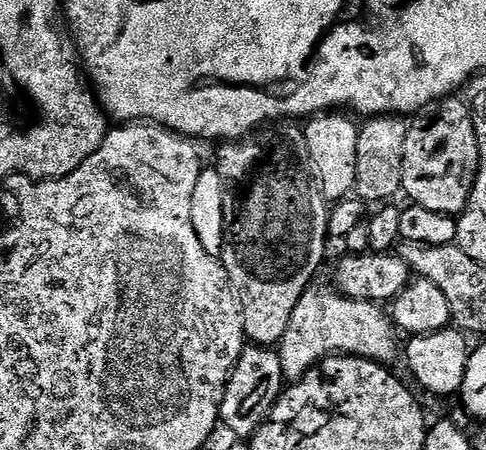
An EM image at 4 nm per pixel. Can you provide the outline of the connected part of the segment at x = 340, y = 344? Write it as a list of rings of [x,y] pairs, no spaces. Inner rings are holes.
[[[321,282],[314,283],[303,294],[303,298],[299,298],[299,306],[295,306],[295,310],[291,314],[291,322],[287,326],[287,334],[283,334],[281,343],[279,345],[279,355],[281,358],[281,365],[283,366],[283,374],[286,381],[296,382],[303,379],[308,372],[310,372],[320,360],[326,360],[329,356],[361,356],[364,360],[373,360],[377,364],[384,364],[386,366],[392,365],[392,360],[399,356],[399,344],[397,348],[397,336],[399,337],[398,329],[395,327],[390,313],[385,312],[380,303],[371,300],[353,300],[350,296],[342,296],[340,292],[334,290],[332,287],[324,288]]]

